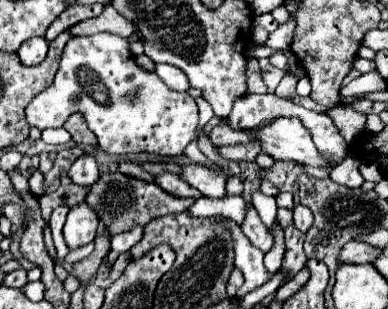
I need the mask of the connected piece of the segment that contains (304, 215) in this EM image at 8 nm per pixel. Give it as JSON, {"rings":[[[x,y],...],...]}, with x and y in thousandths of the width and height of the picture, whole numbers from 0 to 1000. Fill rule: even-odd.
{"rings":[[[763,663],[758,670],[758,728],[763,728],[768,748],[789,754],[799,741],[799,728],[804,728],[804,683],[794,670],[784,670],[784,663]]]}

